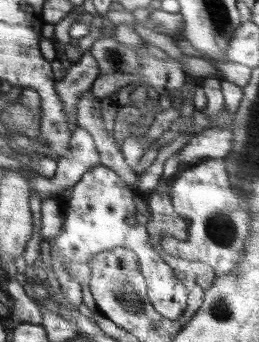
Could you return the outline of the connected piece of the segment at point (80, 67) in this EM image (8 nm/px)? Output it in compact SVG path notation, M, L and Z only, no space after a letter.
M82 51L80 60L68 64L67 74L56 81L56 90L71 121L77 121L78 100L84 92L89 91L99 75L99 65L94 56L89 51Z

